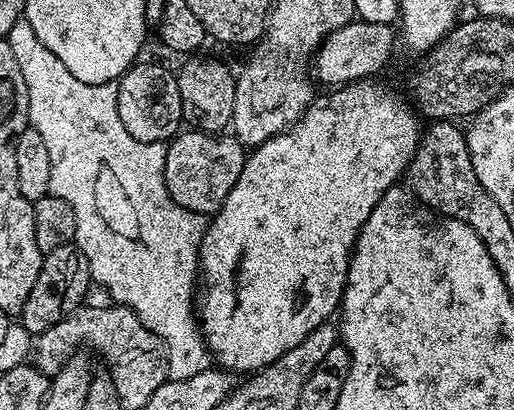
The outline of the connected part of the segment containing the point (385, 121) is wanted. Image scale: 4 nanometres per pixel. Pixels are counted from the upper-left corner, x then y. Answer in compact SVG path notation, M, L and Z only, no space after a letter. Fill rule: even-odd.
M373 78L360 79L357 83L348 83L331 90L329 92L331 95L327 99L315 98L308 110L287 131L281 131L276 137L253 148L247 154L246 164L236 185L232 185L232 193L228 193L224 205L220 205L217 213L207 222L198 258L200 298L196 303L196 314L198 325L202 329L202 340L206 342L206 348L219 368L231 373L260 371L275 363L280 357L284 357L284 353L296 349L296 345L300 345L300 341L304 341L308 333L312 333L312 329L327 322L331 318L330 314L333 311L335 314L339 310L342 291L346 287L350 255L354 252L354 242L358 240L364 221L368 221L368 211L376 209L376 201L380 201L380 197L384 197L387 189L399 182L398 178L401 175L403 178L404 172L409 168L412 157L416 153L424 130L423 124L418 124L419 116L415 108L405 98L402 100L392 88L374 82L378 81Z

